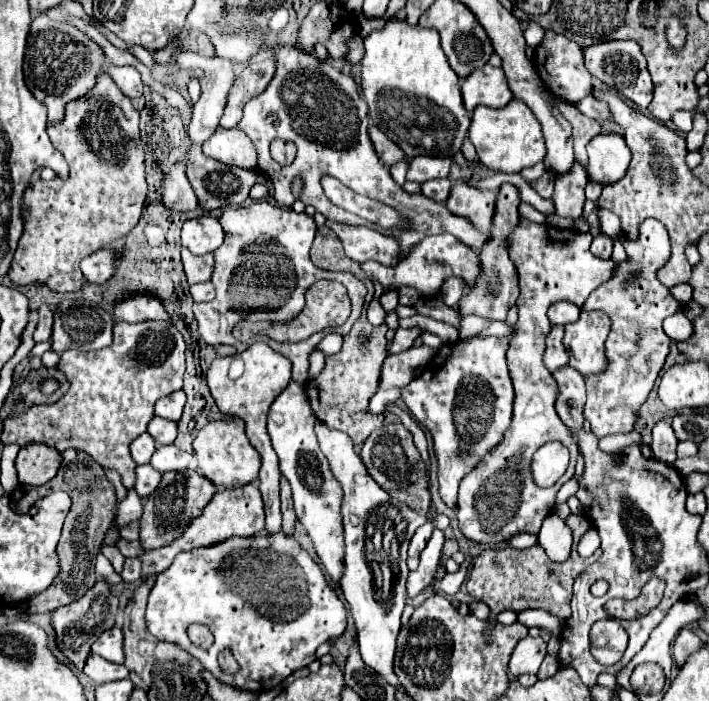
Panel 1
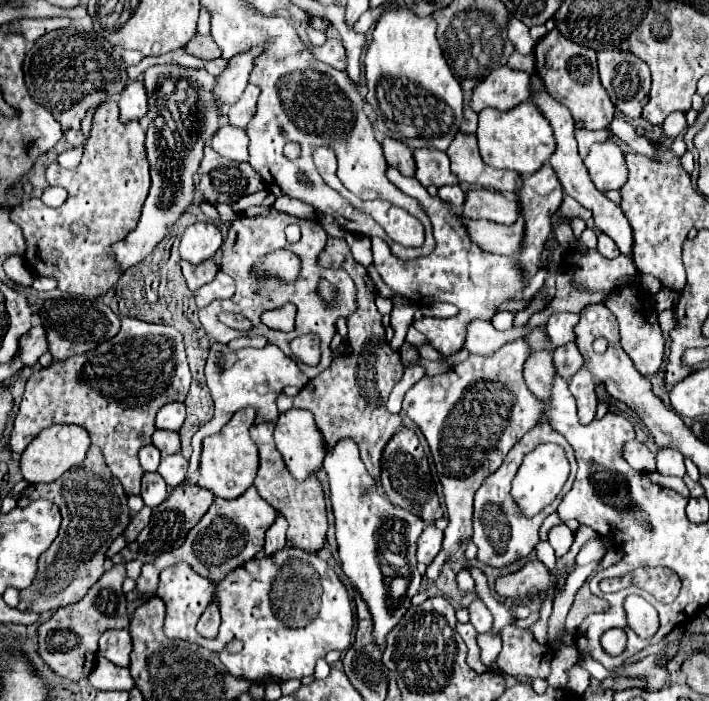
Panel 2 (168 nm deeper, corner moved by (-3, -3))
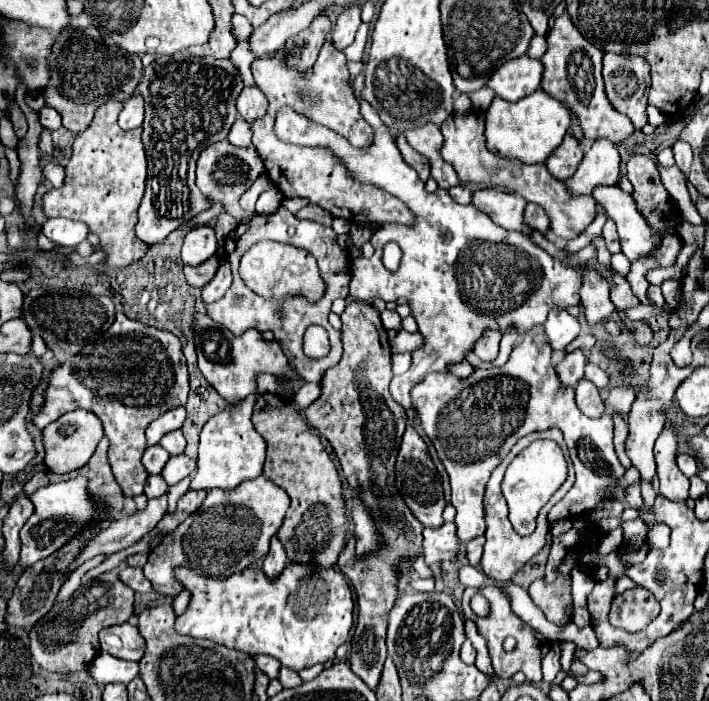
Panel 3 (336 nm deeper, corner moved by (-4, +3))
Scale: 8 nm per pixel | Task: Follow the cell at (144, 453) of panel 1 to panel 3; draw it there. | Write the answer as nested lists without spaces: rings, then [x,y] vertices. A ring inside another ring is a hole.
[[[154,444],[154,446],[148,446],[148,448],[146,448],[146,452],[144,452],[144,456],[142,456],[142,464],[144,464],[144,468],[146,468],[150,474],[160,474],[168,458],[170,458],[170,454],[168,454],[162,446]]]

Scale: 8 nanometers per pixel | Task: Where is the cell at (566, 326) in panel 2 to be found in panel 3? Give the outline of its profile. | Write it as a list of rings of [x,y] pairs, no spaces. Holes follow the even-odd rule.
[[[564,308],[550,310],[544,326],[550,338],[550,346],[554,350],[564,350],[580,334],[580,322],[572,314],[568,314]]]

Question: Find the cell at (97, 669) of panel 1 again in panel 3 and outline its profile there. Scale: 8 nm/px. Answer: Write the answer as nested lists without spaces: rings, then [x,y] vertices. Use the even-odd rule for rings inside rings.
[[[100,652],[94,662],[88,666],[92,678],[98,684],[112,684],[119,682],[128,684],[138,676],[138,664],[128,660],[118,660],[106,652]]]

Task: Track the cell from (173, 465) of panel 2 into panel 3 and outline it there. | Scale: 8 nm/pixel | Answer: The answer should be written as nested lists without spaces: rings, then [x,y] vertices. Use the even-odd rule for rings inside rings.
[[[180,454],[180,456],[170,456],[170,460],[166,462],[166,466],[162,470],[162,476],[168,482],[168,486],[172,486],[194,470],[196,470],[196,460],[192,460],[186,454]]]

